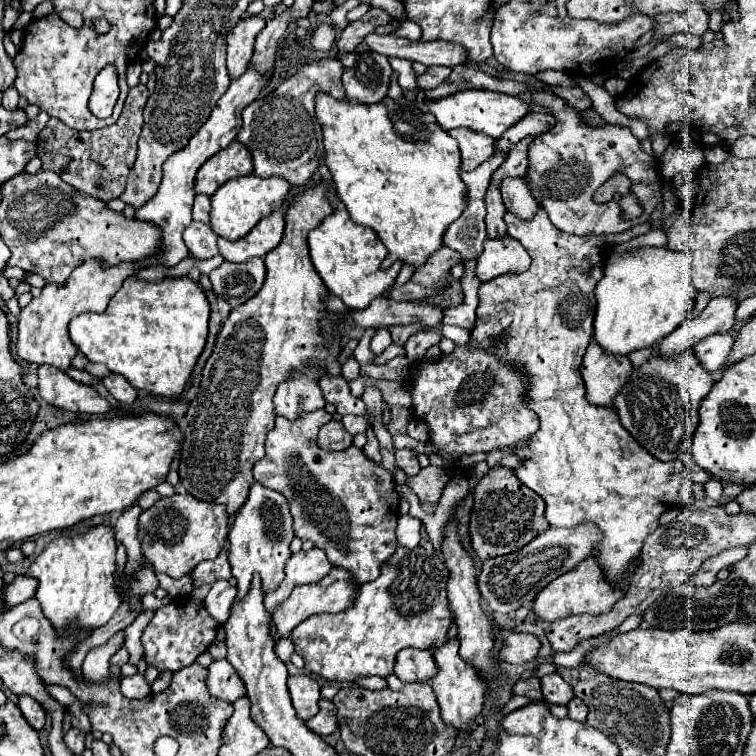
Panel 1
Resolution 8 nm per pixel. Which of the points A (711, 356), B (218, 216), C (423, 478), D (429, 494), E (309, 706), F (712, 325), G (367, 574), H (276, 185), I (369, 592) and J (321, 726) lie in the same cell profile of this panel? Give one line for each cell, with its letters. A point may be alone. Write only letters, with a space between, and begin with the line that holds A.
A
B H
C D
E
F
G
I
J

